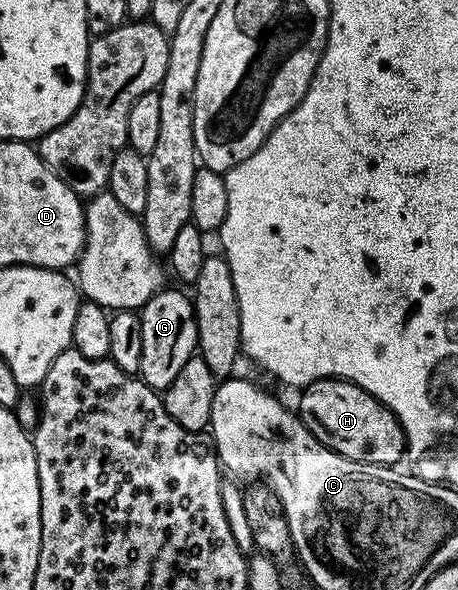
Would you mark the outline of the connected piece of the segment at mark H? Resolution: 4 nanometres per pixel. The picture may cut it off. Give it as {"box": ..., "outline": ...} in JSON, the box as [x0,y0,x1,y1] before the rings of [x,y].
{"box":[298,377,406,467],"outline":[[[323,377],[320,381],[303,386],[301,393],[304,394],[300,397],[298,408],[300,422],[330,451],[351,461],[389,467],[395,466],[400,456],[405,456],[406,442],[400,421],[377,397],[353,381]]]}

